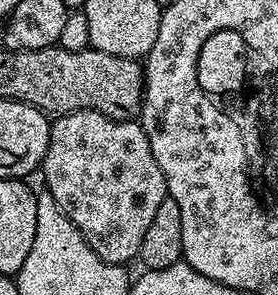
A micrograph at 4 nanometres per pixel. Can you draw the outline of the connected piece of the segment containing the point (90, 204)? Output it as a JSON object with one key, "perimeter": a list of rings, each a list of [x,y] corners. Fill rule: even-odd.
{"perimeter":[[[78,109],[75,113],[64,113],[53,118],[48,151],[40,166],[41,173],[46,180],[45,192],[50,193],[64,215],[72,219],[92,251],[113,265],[126,265],[138,257],[140,243],[144,243],[144,235],[152,224],[152,218],[168,196],[166,180],[152,156],[148,135],[144,135],[141,124],[137,120],[113,121],[95,109]]]}

